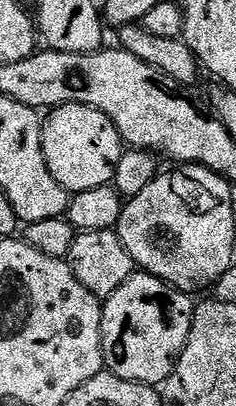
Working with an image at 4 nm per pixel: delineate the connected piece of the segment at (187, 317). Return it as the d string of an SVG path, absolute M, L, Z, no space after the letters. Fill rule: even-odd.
M136 271L131 278L113 295L102 302L101 343L103 344L103 364L106 372L117 375L121 379L129 379L146 385L162 386L175 369L185 343L189 339L191 320L195 314L196 302L190 301L184 290L175 288L168 281L153 276L151 273Z

